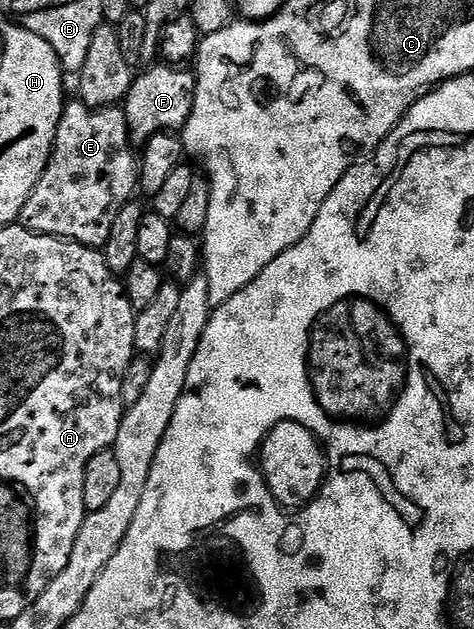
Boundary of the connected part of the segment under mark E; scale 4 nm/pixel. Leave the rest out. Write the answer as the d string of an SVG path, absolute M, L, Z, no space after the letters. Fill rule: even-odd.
M70 101L62 108L50 160L40 181L36 181L36 189L32 189L32 197L28 197L24 205L20 223L37 235L54 235L71 243L101 249L108 241L108 233L120 209L124 209L124 205L135 198L139 187L140 159L135 144L130 141L128 121L121 106L90 107L81 101Z

